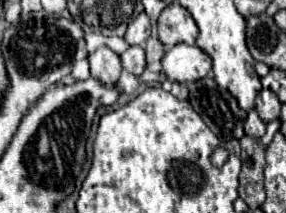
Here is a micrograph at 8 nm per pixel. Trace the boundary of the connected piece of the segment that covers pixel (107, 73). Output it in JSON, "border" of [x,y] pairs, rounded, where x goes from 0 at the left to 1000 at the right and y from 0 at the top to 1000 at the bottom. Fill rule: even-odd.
{"border":[[[343,221],[329,249],[308,258],[308,286],[315,286],[315,333],[329,371],[357,380],[378,408],[413,380],[427,296],[420,296],[420,268],[392,230]]]}

